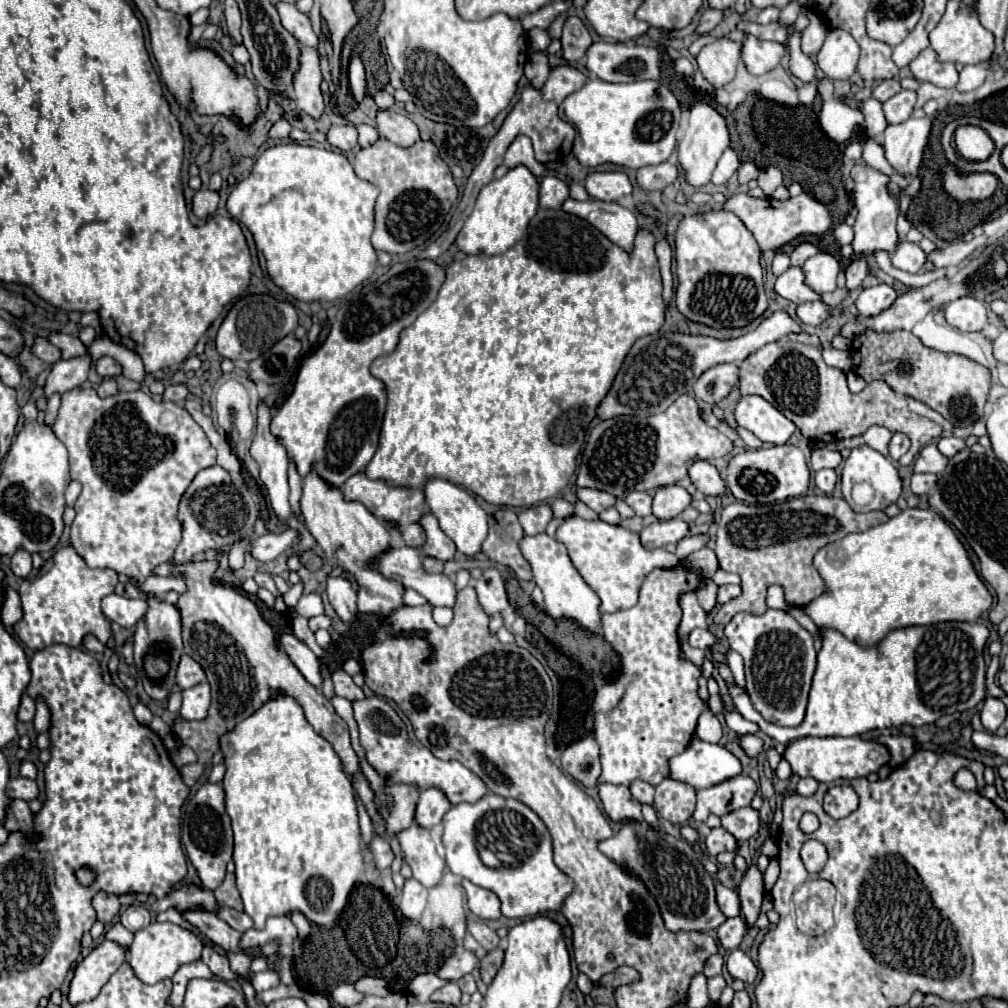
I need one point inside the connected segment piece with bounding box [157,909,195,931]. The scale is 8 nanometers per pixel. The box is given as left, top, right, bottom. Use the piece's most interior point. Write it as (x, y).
(172, 915)

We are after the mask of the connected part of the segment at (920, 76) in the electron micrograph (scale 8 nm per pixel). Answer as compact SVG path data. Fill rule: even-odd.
M931 47L923 49L919 57L909 65L909 69L917 81L929 81L937 87L953 87L959 79L955 65L939 61L937 53Z

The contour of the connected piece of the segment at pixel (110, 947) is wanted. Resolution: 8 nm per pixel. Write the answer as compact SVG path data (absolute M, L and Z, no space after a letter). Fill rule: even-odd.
M105 939L97 945L75 969L71 987L69 987L69 1003L85 1003L99 995L101 987L109 981L109 977L119 969L125 961L125 949L115 941Z

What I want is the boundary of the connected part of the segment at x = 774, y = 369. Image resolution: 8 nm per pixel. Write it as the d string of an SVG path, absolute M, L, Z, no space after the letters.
M781 339L767 343L751 353L741 363L739 389L743 395L759 395L777 407L787 419L791 419L803 437L811 441L839 441L855 435L863 435L871 425L883 425L893 433L907 433L911 447L907 455L899 459L901 465L911 465L921 447L937 441L943 433L941 425L927 417L915 415L907 409L905 397L897 395L885 381L869 383L859 395L853 395L847 387L847 379L841 369L825 365L821 349Z

